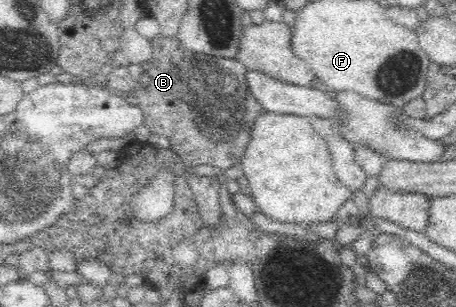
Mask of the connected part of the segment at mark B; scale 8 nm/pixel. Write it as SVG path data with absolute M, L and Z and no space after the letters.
M159 35L158 37L150 40L151 48L153 51L152 58L148 62L141 64L142 72L137 83L137 88L134 91L134 97L138 102L142 114L142 123L148 127L150 134L157 134L158 136L164 136L170 141L171 151L180 156L183 164L187 170L193 169L200 165L209 165L216 169L226 170L232 168L234 165L240 165L242 156L245 154L246 148L250 143L251 132L254 126L254 122L260 114L264 111L261 104L247 92L246 72L247 69L236 59L218 59L215 57L206 56L200 53L190 53L182 50L177 38L169 38Z

